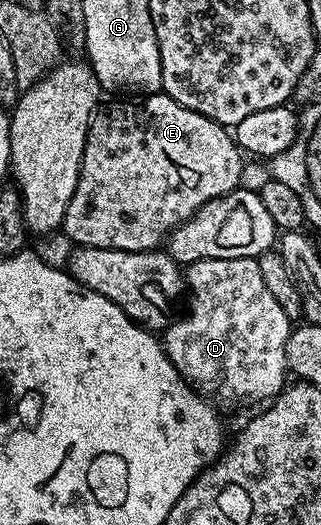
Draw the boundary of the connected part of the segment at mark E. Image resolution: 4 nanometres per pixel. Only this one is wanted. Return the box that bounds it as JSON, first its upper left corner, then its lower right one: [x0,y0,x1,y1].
[63,95,243,251]

